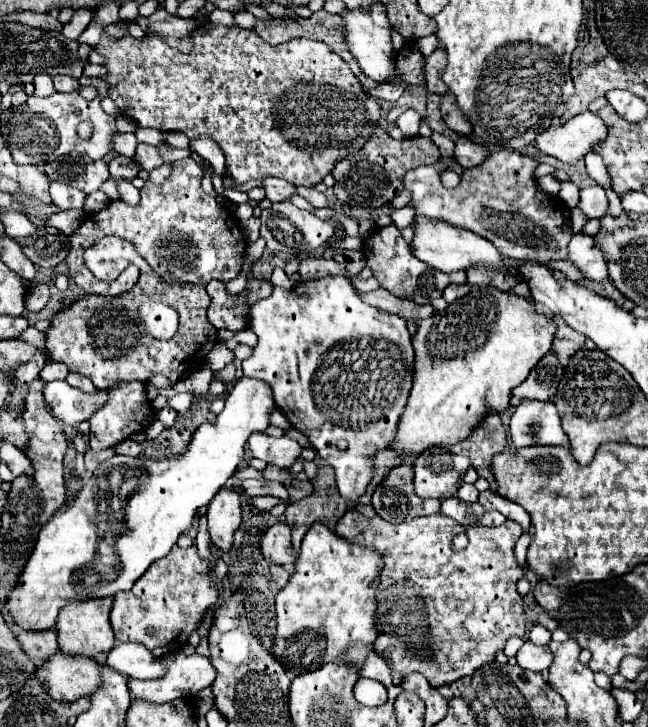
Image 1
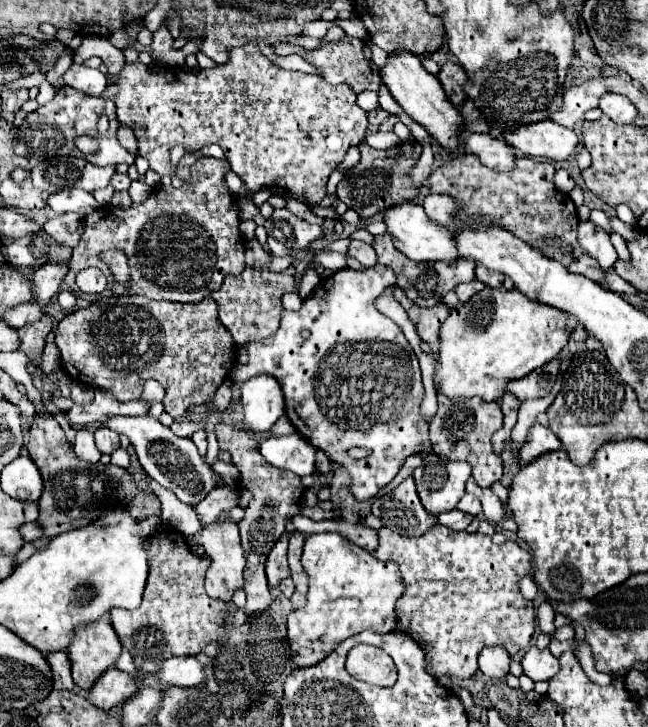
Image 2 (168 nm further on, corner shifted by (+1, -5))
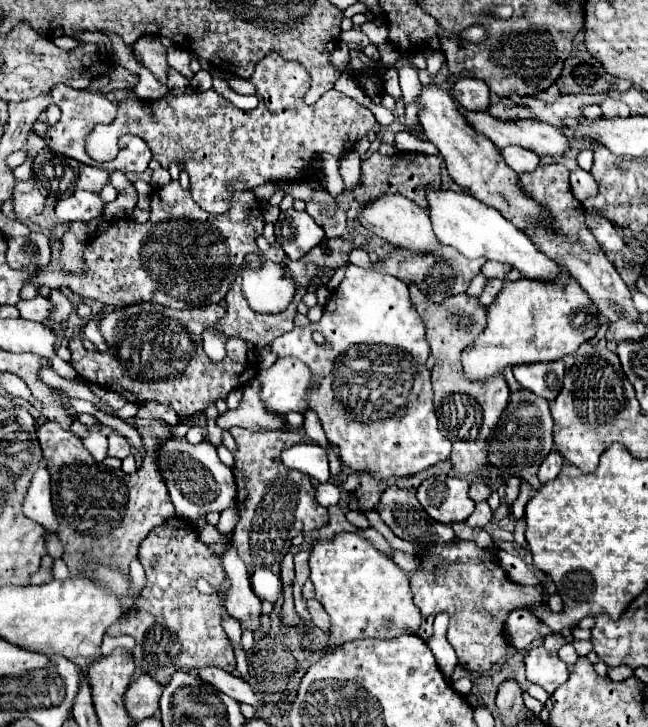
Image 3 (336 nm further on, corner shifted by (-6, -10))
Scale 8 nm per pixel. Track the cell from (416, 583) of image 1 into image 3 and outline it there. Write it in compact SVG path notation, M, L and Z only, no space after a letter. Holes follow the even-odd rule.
M452 540L422 548L418 554L418 568L408 572L408 576L414 604L420 608L422 616L446 612L450 616L446 638L456 650L458 664L480 674L514 650L504 640L508 614L514 610L528 610L534 614L534 606L542 602L542 582L534 586L512 582L502 570L500 560L488 548L480 548L472 540Z

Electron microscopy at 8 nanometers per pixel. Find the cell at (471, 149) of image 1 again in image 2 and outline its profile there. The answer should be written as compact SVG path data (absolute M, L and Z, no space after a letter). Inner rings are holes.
M471 133L465 141L465 151L481 159L483 165L497 171L511 171L515 163L515 151L503 139L493 139L491 135Z

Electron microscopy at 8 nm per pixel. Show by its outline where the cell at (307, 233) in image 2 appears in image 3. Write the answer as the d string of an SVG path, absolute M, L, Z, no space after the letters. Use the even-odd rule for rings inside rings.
M294 208L280 214L280 220L274 224L274 232L276 242L292 260L300 260L324 238L322 226L318 226L306 212L296 212Z

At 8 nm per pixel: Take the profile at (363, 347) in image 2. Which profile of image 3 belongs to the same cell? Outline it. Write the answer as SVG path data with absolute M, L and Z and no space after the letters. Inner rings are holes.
M348 264L346 278L332 292L322 318L304 328L294 328L270 344L278 358L292 356L310 368L314 384L306 390L308 410L318 414L328 442L338 448L342 464L350 470L366 472L374 480L388 480L414 476L440 460L448 460L452 444L438 430L430 372L426 368L430 348L424 338L424 330L426 328L418 312L410 304L406 282L372 268L364 270ZM314 330L328 340L326 346L312 340Z

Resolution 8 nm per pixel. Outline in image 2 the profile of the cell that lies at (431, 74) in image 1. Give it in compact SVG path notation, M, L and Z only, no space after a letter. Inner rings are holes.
M447 61L447 63L441 67L441 71L439 71L437 77L439 77L439 81L441 81L447 97L451 99L451 103L453 103L455 107L459 107L459 105L467 99L465 91L461 91L461 87L465 85L465 71L463 71L463 67L461 67L459 63Z

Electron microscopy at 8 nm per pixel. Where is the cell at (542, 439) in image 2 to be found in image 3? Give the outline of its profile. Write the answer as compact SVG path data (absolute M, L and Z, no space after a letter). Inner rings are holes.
M552 450L552 452L544 458L544 462L540 464L540 468L538 468L538 478L540 478L540 482L554 480L554 478L558 476L560 468L562 468L562 462L564 462L564 458L560 456L560 452L558 452L558 450Z

